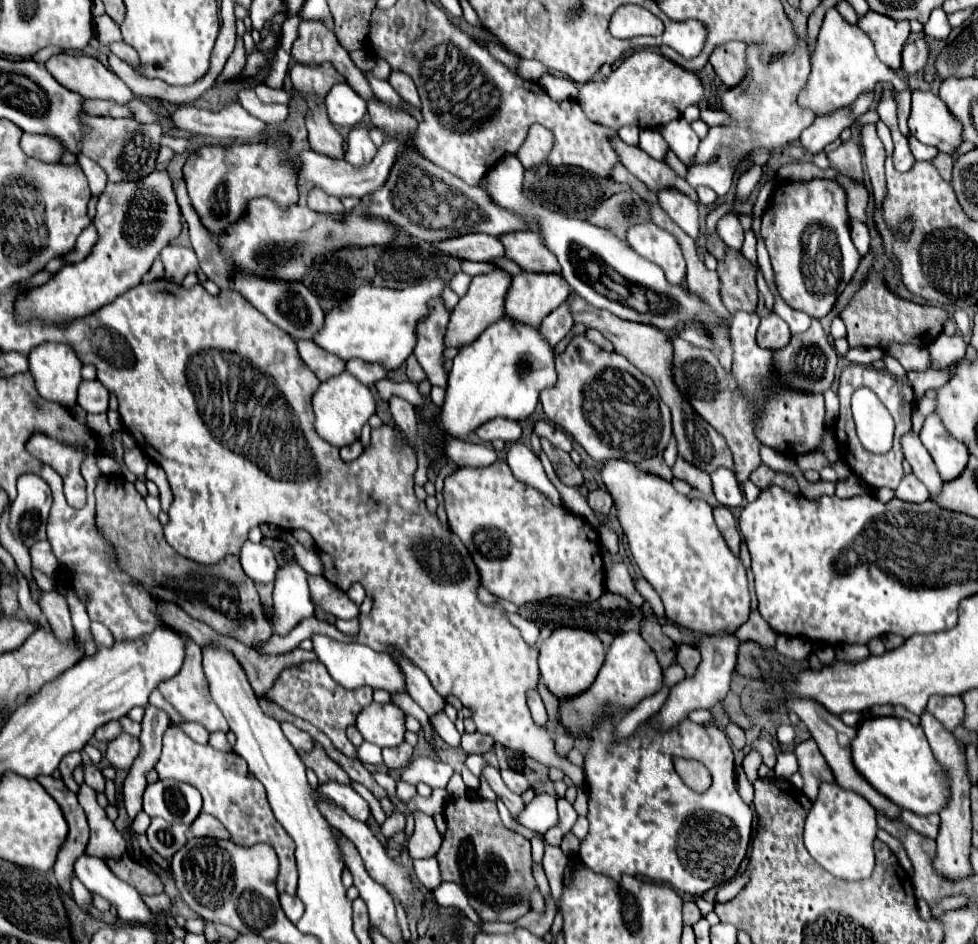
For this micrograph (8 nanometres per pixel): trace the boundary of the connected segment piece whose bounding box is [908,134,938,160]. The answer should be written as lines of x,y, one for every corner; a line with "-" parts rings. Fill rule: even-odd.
914,134
908,136
908,142
910,142
910,150
912,150
912,154
914,154
916,160
932,160
938,154
936,148
932,148
928,144
922,144

